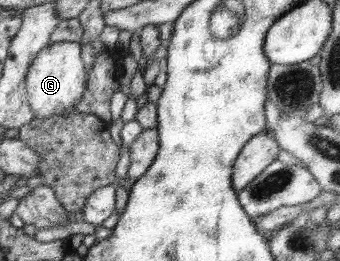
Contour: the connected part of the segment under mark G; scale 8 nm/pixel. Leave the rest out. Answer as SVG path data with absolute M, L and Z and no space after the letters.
M64 42L50 44L41 50L33 59L26 74L26 88L31 110L39 120L49 116L61 115L83 98L89 86L89 70L86 68L85 59L82 57L81 43Z

